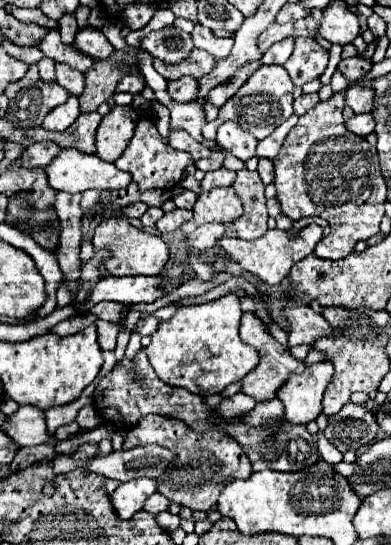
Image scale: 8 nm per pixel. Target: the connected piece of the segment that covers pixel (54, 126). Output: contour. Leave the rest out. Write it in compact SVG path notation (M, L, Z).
M69 97L63 105L53 109L53 113L49 113L49 117L43 121L43 129L47 129L47 131L65 131L69 125L75 123L79 113L81 111L79 111L77 97Z

